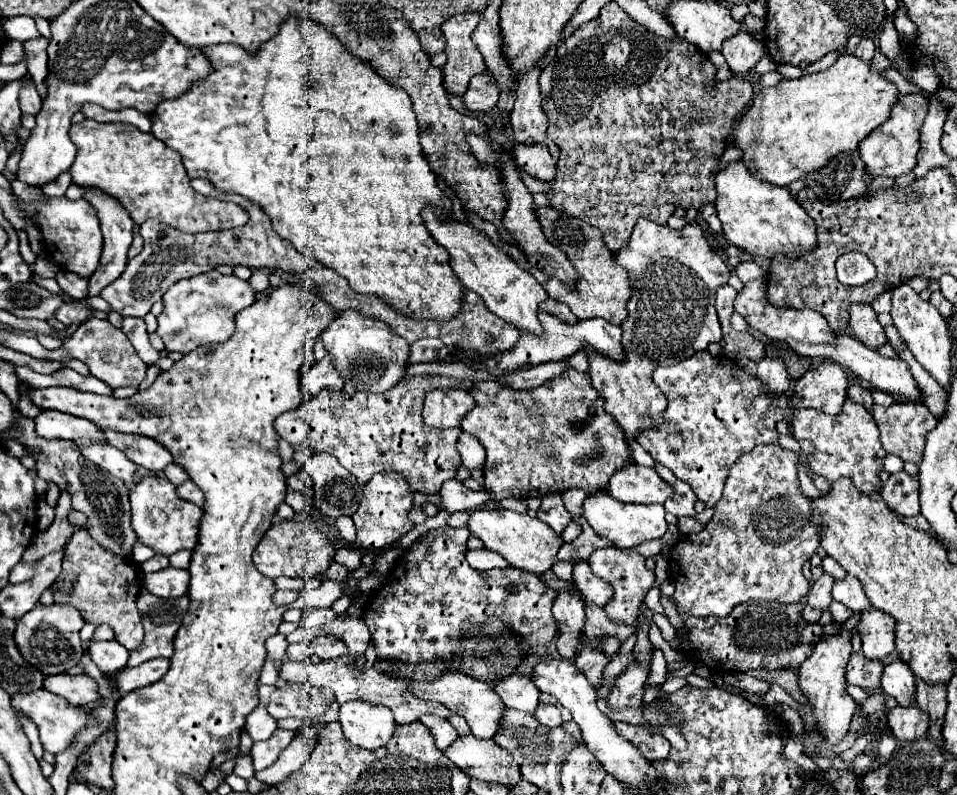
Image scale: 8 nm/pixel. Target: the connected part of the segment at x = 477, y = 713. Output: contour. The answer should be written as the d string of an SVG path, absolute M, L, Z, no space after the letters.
M382 659L382 661L378 661L374 665L374 669L380 669L380 673L384 673L384 675L408 681L408 689L412 689L412 693L416 693L416 697L426 699L426 701L438 701L438 703L446 705L450 711L454 711L460 717L464 717L468 721L468 725L470 725L472 735L476 735L480 739L490 739L496 733L496 729L500 725L500 715L504 711L504 703L494 693L494 689L490 689L484 681L472 679L472 677L462 675L462 673L452 672L442 675L438 680L432 681L432 683L428 683L428 681L412 681L408 677L400 677L400 673L396 673L396 665L398 663L394 663L392 659Z

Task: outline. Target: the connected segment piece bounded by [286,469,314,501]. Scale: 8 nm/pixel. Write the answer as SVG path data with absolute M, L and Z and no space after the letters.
M300 469L300 471L296 471L294 475L290 475L288 477L288 487L292 487L292 489L296 489L296 491L300 491L308 501L312 501L312 497L314 497L314 489L312 489L312 479L308 477L308 473L304 473L304 469Z

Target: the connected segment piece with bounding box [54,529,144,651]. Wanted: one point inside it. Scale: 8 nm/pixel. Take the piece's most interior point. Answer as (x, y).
(103, 587)

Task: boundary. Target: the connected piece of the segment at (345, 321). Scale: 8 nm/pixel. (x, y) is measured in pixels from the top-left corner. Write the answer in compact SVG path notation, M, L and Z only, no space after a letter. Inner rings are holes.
M340 311L338 317L328 325L322 333L322 343L330 357L334 359L336 369L346 381L352 381L358 391L368 393L384 393L392 389L400 379L408 365L410 345L396 337L384 321L376 321L374 317L360 317L360 313Z

